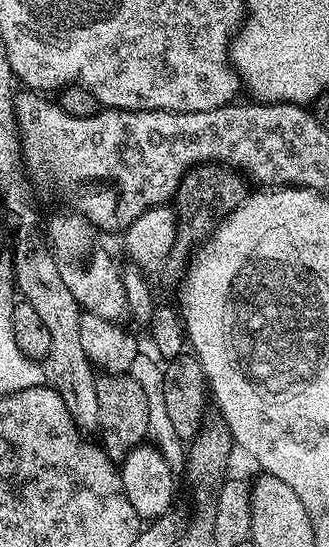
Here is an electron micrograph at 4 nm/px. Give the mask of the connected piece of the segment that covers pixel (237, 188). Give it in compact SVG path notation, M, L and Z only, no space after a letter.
M199 163L187 170L180 179L176 194L179 250L189 250L209 237L214 226L247 197L245 180L247 181L247 178L237 168L226 163Z

